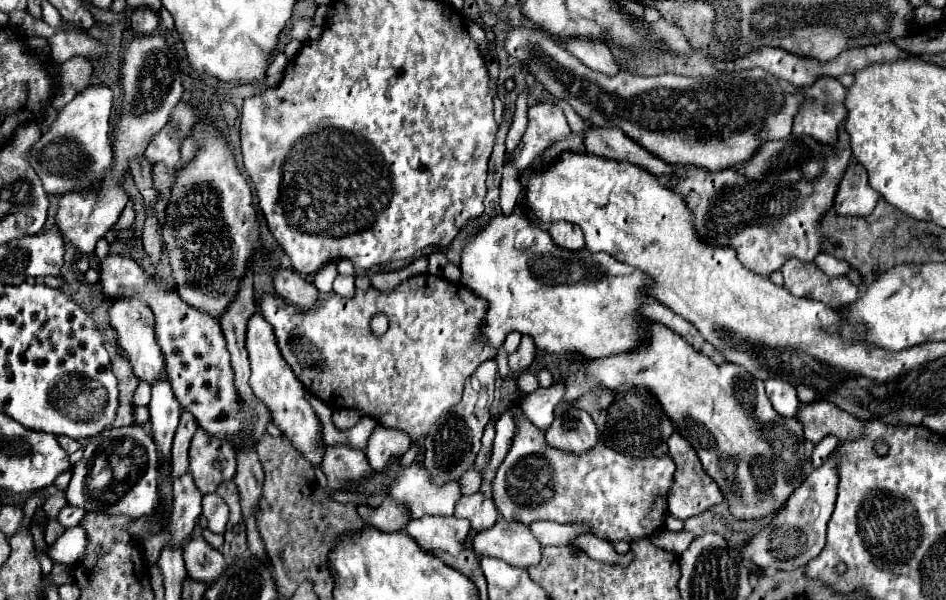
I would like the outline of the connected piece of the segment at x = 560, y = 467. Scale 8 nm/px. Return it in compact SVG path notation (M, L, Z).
M515 402L507 410L511 410L513 416L517 418L517 430L511 448L493 480L493 500L497 502L499 514L505 520L521 522L527 526L533 520L543 520L543 518L559 524L579 522L591 526L595 536L611 544L619 540L633 542L639 538L651 538L653 534L663 530L665 518L669 516L669 490L673 486L673 474L675 474L675 462L669 456L669 452L661 458L655 456L633 458L629 454L621 454L605 446L603 440L599 440L593 448L585 450L583 454L557 450L551 444L547 444L545 430L539 430L535 424L531 424Z

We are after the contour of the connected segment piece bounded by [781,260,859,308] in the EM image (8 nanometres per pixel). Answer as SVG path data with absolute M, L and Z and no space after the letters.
M789 260L785 262L781 272L785 278L785 288L793 296L813 298L833 308L853 304L859 298L859 288L851 284L845 276L831 278L821 272L813 262L801 264L799 260Z

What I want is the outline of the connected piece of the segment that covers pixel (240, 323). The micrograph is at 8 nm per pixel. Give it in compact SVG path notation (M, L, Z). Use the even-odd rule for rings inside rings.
M245 288L241 292L241 300L233 304L233 308L225 314L225 320L221 320L221 328L227 340L227 350L231 354L231 366L235 372L235 388L239 392L239 398L249 404L259 404L255 398L251 386L249 386L249 354L245 348L245 332L247 332L247 322L255 314L255 298L253 298L253 288Z

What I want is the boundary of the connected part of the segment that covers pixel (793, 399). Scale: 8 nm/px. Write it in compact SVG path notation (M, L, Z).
M771 378L765 382L765 388L769 392L771 404L773 408L777 408L777 412L781 412L781 416L795 416L799 410L799 398L797 398L797 390L779 378Z

